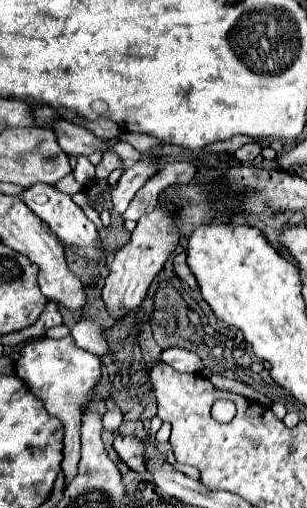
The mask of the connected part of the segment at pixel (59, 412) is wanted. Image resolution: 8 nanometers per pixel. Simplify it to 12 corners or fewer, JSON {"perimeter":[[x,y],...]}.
{"perimeter":[[32,339],[16,375],[64,423],[64,483],[78,473],[80,413],[100,357]]}

